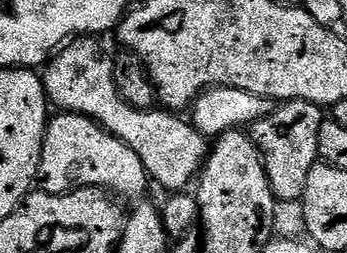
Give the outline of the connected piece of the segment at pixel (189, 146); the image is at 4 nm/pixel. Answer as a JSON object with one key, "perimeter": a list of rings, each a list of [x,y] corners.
{"perimeter":[[[82,36],[63,45],[41,71],[42,86],[51,103],[67,114],[83,114],[97,126],[116,136],[144,164],[147,175],[154,178],[166,192],[182,192],[195,181],[206,165],[208,139],[189,121],[162,108],[137,110],[120,96],[114,79],[114,58],[94,36]]]}

